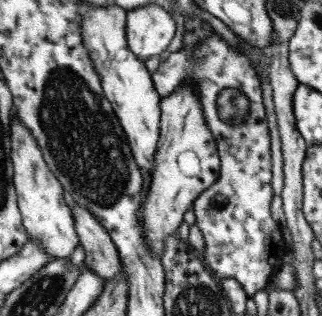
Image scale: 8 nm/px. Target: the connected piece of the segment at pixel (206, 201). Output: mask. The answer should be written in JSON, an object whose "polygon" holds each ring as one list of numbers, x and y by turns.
{"polygon":[[208,32,208,36,205,36,200,43,200,48,189,46,184,50,169,53,150,75,153,77,154,88,161,98,170,95,185,83,191,83,192,90,199,96,205,124,216,142,216,151,220,160,213,184,203,189,190,207,195,218,194,224,203,237,204,249,201,259,217,280,235,279,245,294,251,297,254,292,264,289,269,284,273,272,289,249,283,241,282,228,270,218,269,208,272,200,270,138,262,103,260,79,250,59,239,52,239,49,235,50,225,44,223,37,214,32]]}

